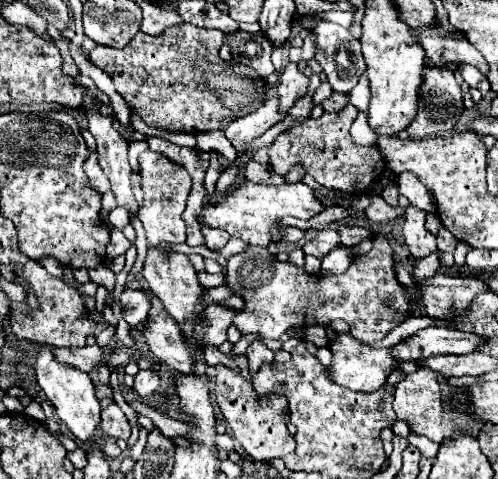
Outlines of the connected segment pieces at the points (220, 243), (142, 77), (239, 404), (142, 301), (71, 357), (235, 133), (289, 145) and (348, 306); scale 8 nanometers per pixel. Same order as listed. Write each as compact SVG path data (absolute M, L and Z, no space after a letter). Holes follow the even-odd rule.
M202 228L202 234L206 238L206 248L212 250L212 252L218 252L226 246L226 242L230 240L230 236L226 232L220 232L220 230L212 230L212 228Z
M178 24L164 30L160 36L148 36L144 32L138 32L122 50L96 46L94 50L90 50L90 60L112 78L116 92L124 98L126 106L134 110L148 126L170 132L198 134L208 130L224 130L230 124L228 102L224 102L222 88L212 88L212 80L218 78L218 70L222 64L218 56L220 44L222 42L212 42L212 30L192 24Z
M216 366L216 404L232 428L234 438L240 442L240 446L260 462L270 462L272 458L282 458L294 452L294 438L290 436L286 428L286 404L280 400L280 396L274 396L272 400L256 400L256 392L250 384L250 380L244 380L240 372L234 372L226 366Z
M124 290L120 296L122 316L130 326L136 326L146 320L148 314L148 298L140 290Z
M94 344L94 346L84 346L84 348L52 348L52 354L62 364L80 368L84 372L92 372L102 360L104 350Z
M274 96L274 98L266 100L256 112L248 114L246 118L234 120L226 128L226 138L234 144L234 148L238 150L238 156L242 156L244 154L244 144L250 144L252 140L262 136L268 128L282 122L284 118L286 116L278 108L278 96Z
M348 104L340 112L326 112L320 118L306 119L301 124L294 126L288 132L282 132L274 144L270 146L270 168L278 176L286 176L292 166L298 162L304 166L304 170L324 188L336 190L336 192L348 192L348 194L364 194L372 186L374 178L384 172L386 164L380 156L376 146L361 147L356 145L350 136L350 128L356 118L356 108ZM364 178L364 186L358 186L358 182Z
M380 236L374 238L372 250L364 256L354 258L350 268L342 276L308 276L290 262L278 262L260 246L250 246L246 252L232 256L224 272L228 274L228 286L236 288L238 292L244 292L246 306L240 316L236 316L236 328L240 330L240 334L258 332L266 338L278 340L288 328L308 328L314 324L326 326L332 320L344 320L350 326L350 334L358 342L372 344L380 342L392 328L396 328L402 320L408 318L408 298L402 296L402 284L396 280L390 244Z

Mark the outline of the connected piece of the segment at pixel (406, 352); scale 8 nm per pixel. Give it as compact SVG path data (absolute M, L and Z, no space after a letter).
M430 326L406 336L402 344L396 346L394 356L400 360L424 360L438 354L468 354L482 344L480 336L460 332L454 328Z

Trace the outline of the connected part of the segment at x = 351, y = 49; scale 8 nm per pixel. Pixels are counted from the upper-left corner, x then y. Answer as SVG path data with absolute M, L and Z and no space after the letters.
M318 22L318 26L314 28L314 34L318 38L316 60L320 62L322 70L326 72L326 78L328 78L332 90L350 92L358 84L358 78L364 72L364 58L360 52L360 42L348 32L348 28L342 28L342 26L330 24L330 22Z

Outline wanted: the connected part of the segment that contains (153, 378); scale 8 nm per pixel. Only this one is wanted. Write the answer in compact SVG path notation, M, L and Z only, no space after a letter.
M140 370L140 372L134 376L134 386L132 386L132 388L134 388L140 396L148 396L148 394L156 392L158 384L160 384L160 378L158 378L156 372L152 372L152 370Z

